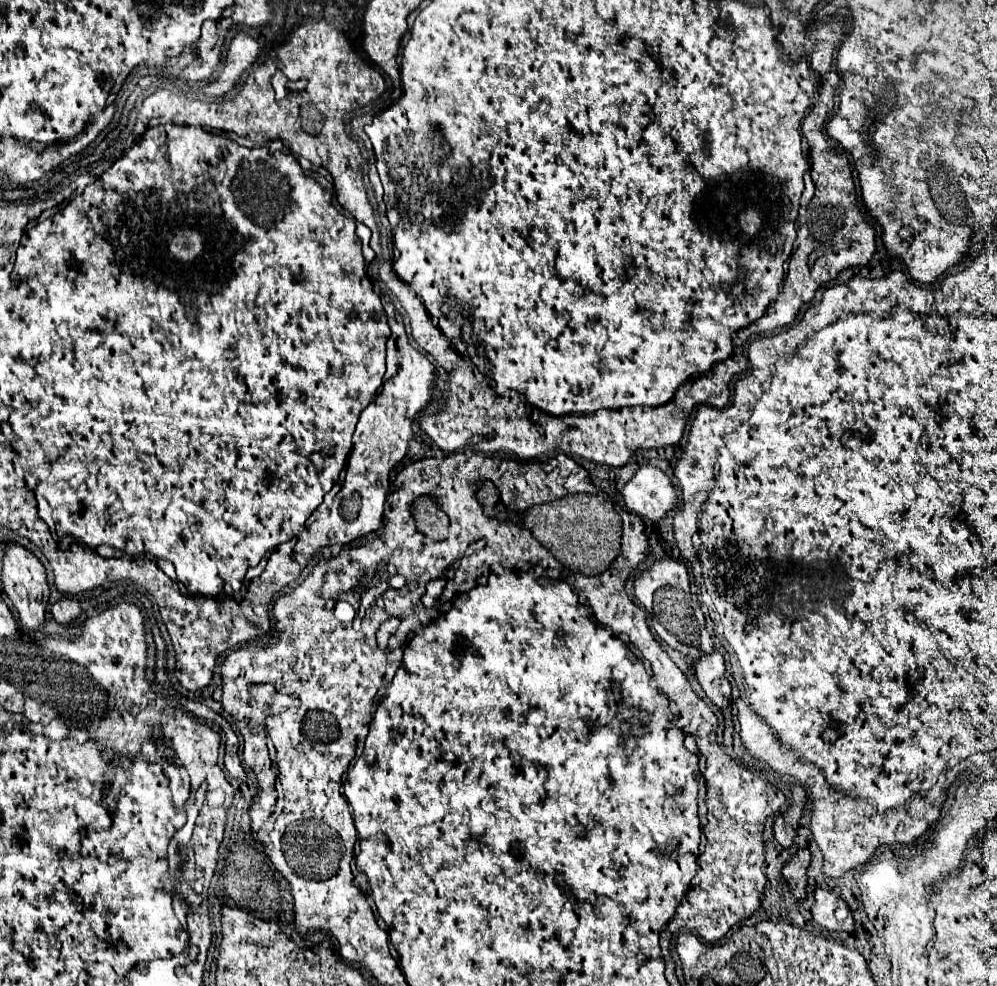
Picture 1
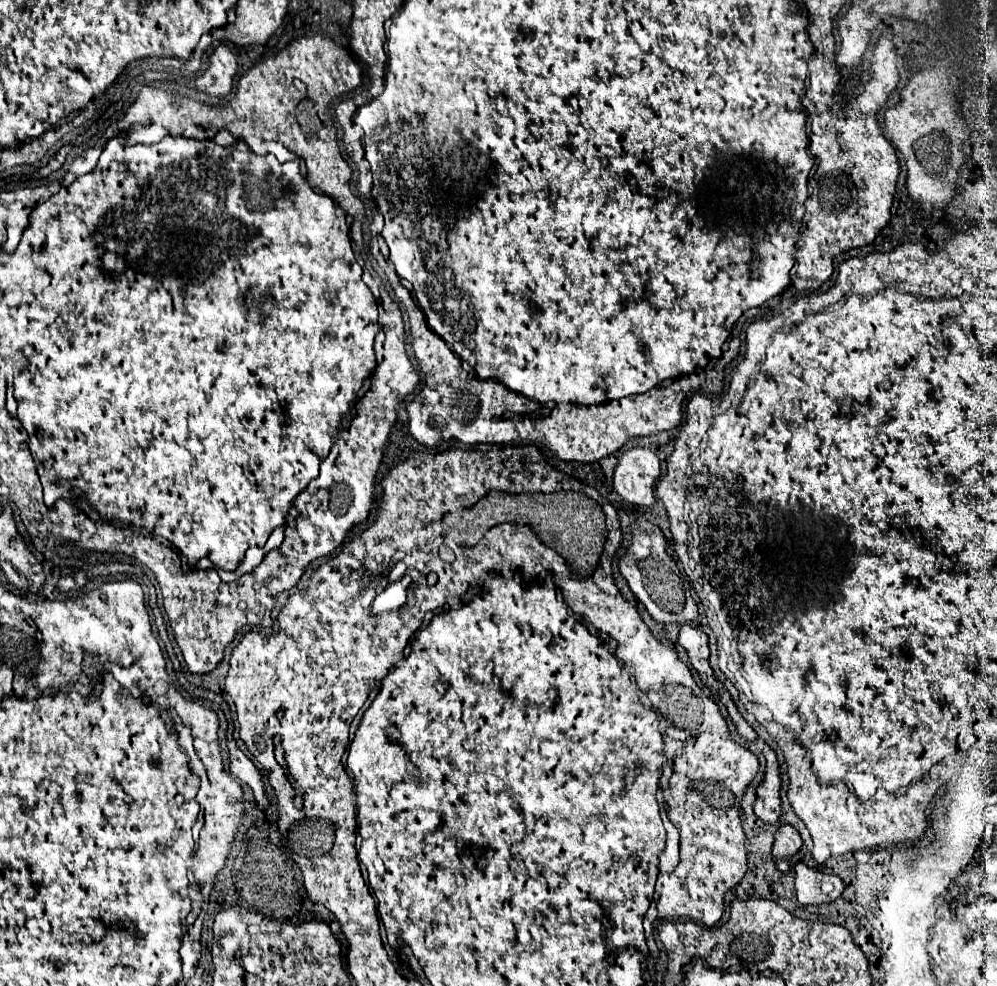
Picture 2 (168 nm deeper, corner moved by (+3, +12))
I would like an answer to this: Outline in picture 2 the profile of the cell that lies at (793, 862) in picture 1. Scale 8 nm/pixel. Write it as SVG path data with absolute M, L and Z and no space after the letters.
M783 825L775 833L775 843L773 843L773 859L781 873L789 873L791 857L797 855L799 849L801 849L801 837L797 829L793 825Z

